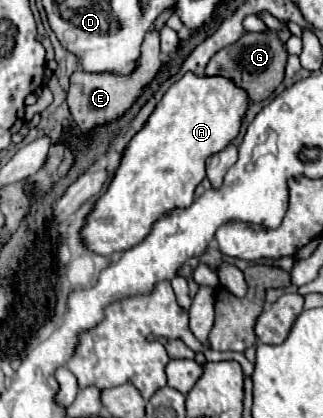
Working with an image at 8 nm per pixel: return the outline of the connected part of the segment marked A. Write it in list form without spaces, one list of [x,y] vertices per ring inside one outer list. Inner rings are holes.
[[[187,73],[177,83],[173,83],[163,99],[157,103],[155,111],[149,115],[143,129],[135,133],[133,139],[127,143],[113,181],[85,217],[85,225],[79,233],[85,249],[105,257],[127,251],[129,247],[135,247],[137,243],[141,243],[141,239],[145,239],[149,227],[153,227],[153,223],[161,215],[175,207],[189,207],[189,203],[193,203],[195,187],[205,177],[207,157],[223,151],[237,137],[239,125],[245,117],[245,109],[247,93],[235,87],[235,83],[225,77],[197,77],[193,73]]]

